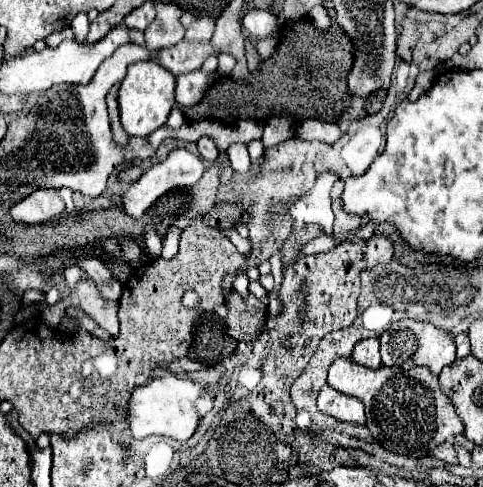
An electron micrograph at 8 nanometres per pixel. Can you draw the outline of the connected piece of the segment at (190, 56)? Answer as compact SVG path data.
M181 40L175 46L159 50L157 62L163 68L167 68L171 74L177 76L177 74L201 68L207 54L211 54L211 52L219 54L219 50L211 42L187 42L187 40Z

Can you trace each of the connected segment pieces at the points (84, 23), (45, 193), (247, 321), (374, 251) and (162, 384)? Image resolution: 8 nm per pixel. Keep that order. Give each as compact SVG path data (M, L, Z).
M77 14L71 22L71 28L75 32L75 40L77 42L83 42L87 38L87 32L89 32L89 20L87 20L87 14Z
M35 190L35 194L29 194L27 198L23 198L23 202L11 206L13 220L23 224L41 224L57 218L63 212L65 204L59 198L57 190Z
M231 290L231 294L225 298L227 306L227 332L235 340L255 340L257 334L265 328L267 318L267 306L253 294L241 296L239 292Z
M373 234L367 240L365 248L365 264L375 266L379 262L389 262L393 256L393 242L387 234Z
M171 372L153 378L143 386L135 386L129 398L127 414L129 414L129 430L133 438L145 436L169 436L181 442L187 442L199 424L199 412L195 410L195 400L201 394L201 386L193 380L177 378Z

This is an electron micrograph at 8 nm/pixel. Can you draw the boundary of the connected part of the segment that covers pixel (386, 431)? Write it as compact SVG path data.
M337 358L329 366L329 386L335 386L347 396L359 398L365 404L367 428L371 430L375 442L389 450L421 458L433 452L435 446L447 438L463 432L463 422L455 414L451 400L441 392L439 378L431 376L427 366L413 366L405 372L385 366L379 370L367 370L367 366L351 362L351 358Z

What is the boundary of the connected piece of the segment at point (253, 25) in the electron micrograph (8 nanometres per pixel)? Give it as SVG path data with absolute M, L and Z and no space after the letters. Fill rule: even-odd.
M249 10L243 16L243 26L251 32L251 40L255 42L257 38L267 36L267 32L275 32L279 28L277 14L269 10Z

